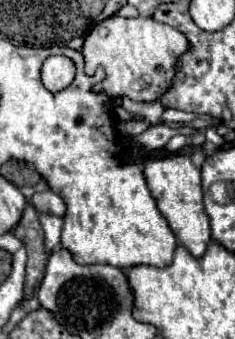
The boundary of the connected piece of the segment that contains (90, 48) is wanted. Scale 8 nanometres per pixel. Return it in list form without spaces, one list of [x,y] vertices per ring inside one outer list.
[[[112,16],[98,22],[92,32],[84,40],[84,62],[86,74],[94,76],[94,72],[102,66],[104,80],[92,86],[92,92],[104,92],[108,98],[130,98],[134,102],[156,102],[160,100],[172,86],[176,64],[182,54],[186,54],[190,42],[186,36],[154,18],[136,16],[122,18]]]

